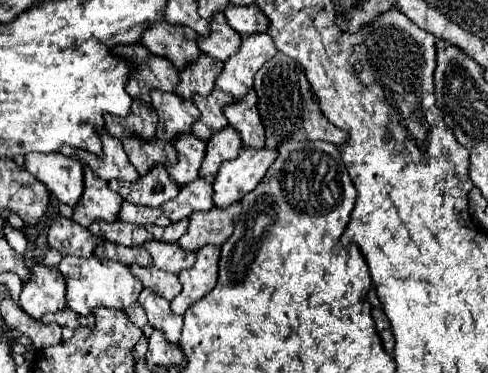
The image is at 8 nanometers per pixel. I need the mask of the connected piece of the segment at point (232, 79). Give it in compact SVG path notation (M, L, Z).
M259 32L241 36L239 50L225 60L225 66L215 80L217 88L233 94L235 100L243 98L253 86L253 76L257 74L257 70L275 54L277 50L269 34Z

